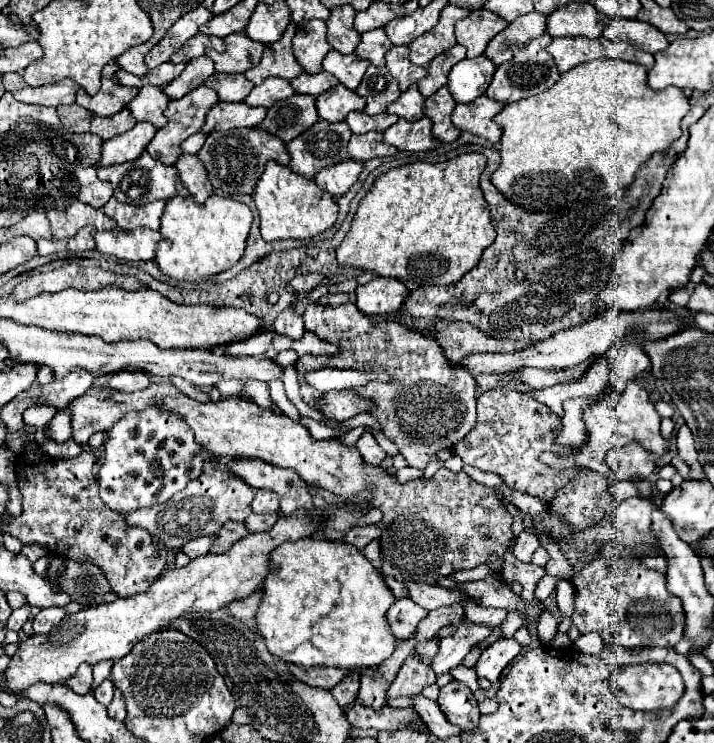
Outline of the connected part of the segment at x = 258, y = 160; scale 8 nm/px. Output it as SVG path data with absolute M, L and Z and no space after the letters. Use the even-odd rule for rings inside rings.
M259 126L237 128L237 130L227 130L227 132L213 132L213 134L209 134L207 142L203 144L203 148L197 156L205 164L213 188L219 188L229 196L251 194L269 160L275 160L277 164L283 164L283 166L289 164L289 154L287 154L285 142L277 140L277 136L265 132Z

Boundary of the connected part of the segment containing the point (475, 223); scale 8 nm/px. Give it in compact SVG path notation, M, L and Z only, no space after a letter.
M469 152L439 164L415 162L381 174L365 198L359 202L351 230L337 248L337 260L343 266L355 266L379 276L409 280L423 286L455 284L467 274L483 250L495 240L495 228L489 218L489 206L479 188L479 176L487 160L479 152Z

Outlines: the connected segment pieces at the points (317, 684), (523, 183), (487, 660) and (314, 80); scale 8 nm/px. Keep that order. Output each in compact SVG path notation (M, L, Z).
M289 664L289 670L297 680L301 680L313 688L325 688L325 690L331 690L341 680L351 676L351 670L341 670L341 668L315 668L315 670L303 672L297 666Z
M599 58L575 66L553 84L553 88L517 100L505 106L495 122L503 128L501 164L493 172L491 182L505 194L507 200L529 210L549 212L563 202L579 198L603 198L627 194L635 172L655 152L663 152L681 136L681 118L689 112L689 98L681 88L665 88L653 92L647 86L647 70L641 64L631 64L615 58Z
M501 638L497 642L493 642L489 648L485 648L485 652L481 654L475 670L479 676L487 678L489 682L497 682L503 668L521 654L521 646L517 640L513 638Z
M319 72L319 74L299 74L297 78L291 80L291 86L295 88L297 94L303 94L303 92L325 92L333 86L337 86L339 80L327 72Z

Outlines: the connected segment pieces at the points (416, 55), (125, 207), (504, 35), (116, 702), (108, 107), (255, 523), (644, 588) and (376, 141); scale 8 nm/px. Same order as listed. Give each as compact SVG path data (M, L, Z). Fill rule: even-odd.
M447 4L441 12L441 18L435 28L425 32L425 36L419 36L409 44L411 48L411 62L417 66L427 66L439 52L449 50L457 40L453 34L453 26L457 20L467 18L471 10Z
M111 198L103 206L103 212L105 216L113 218L121 230L133 230L141 226L159 230L163 208L165 208L165 200L155 200L143 206L129 206L129 204L121 204L119 200Z
M529 12L525 16L519 16L487 44L485 56L497 66L511 60L515 48L525 46L529 40L533 40L545 32L545 24L547 24L547 20L539 12Z
M115 690L115 698L111 700L107 711L111 718L115 718L115 720L125 720L125 700L123 700L123 696L121 696L119 690Z
M115 62L105 66L103 76L101 76L103 86L99 88L99 92L95 96L89 96L83 88L77 90L77 104L79 106L87 108L89 112L93 112L97 116L113 116L119 110L123 110L129 104L129 100L133 100L137 96L137 92L139 92L137 88L113 84L111 76L117 72L115 66L117 66Z
M249 514L243 524L247 528L247 532L255 534L255 532L265 532L267 528L271 528L275 522L277 522L277 514L265 514L265 516L259 516L259 514Z
M617 544L601 548L601 558L593 560L573 576L573 588L573 624L581 632L599 632L605 644L623 644L627 648L673 648L683 638L685 616L681 600L667 592L663 574L645 568L639 558L629 552L629 548L617 548Z
M365 132L365 134L353 134L351 136L347 152L353 160L367 162L367 160L379 158L379 156L393 156L397 150L383 142L381 132Z

